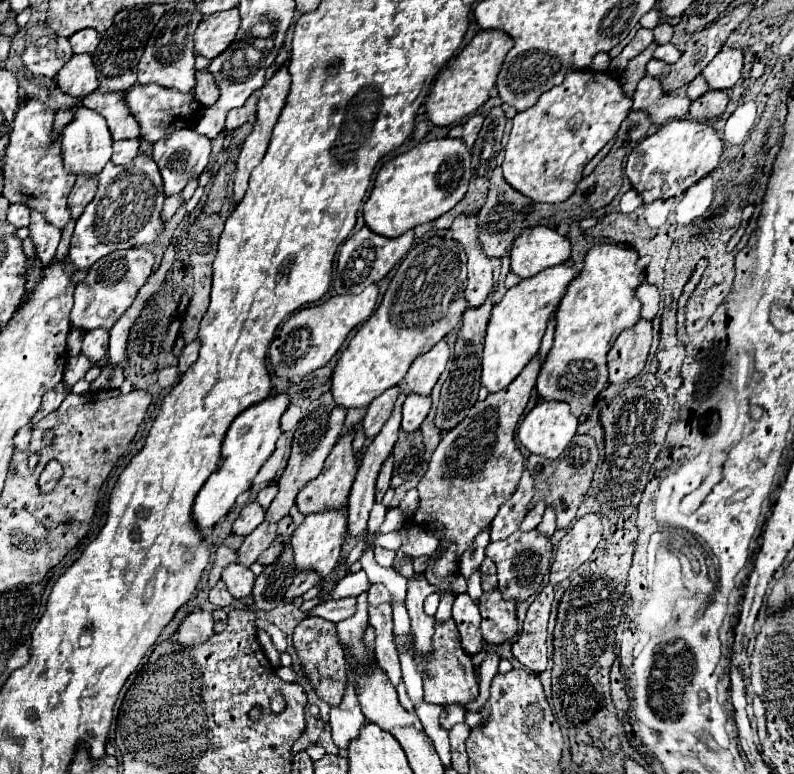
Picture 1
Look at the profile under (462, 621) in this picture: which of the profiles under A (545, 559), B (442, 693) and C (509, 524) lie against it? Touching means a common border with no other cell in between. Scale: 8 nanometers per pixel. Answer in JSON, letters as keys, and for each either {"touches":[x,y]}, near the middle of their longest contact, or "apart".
{"A":"apart","B":{"touches":[459,638]},"C":"apart"}

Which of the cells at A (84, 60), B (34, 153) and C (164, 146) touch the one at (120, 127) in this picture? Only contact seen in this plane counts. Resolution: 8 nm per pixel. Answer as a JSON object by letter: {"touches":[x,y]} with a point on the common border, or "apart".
{"A":{"touches":[90,93]},"B":"apart","C":"apart"}

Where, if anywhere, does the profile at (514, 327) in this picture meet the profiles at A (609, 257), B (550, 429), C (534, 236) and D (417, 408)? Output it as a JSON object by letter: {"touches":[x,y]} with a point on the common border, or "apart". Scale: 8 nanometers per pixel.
{"A":{"touches":[565,294]},"B":"apart","C":{"touches":[544,269]},"D":"apart"}

